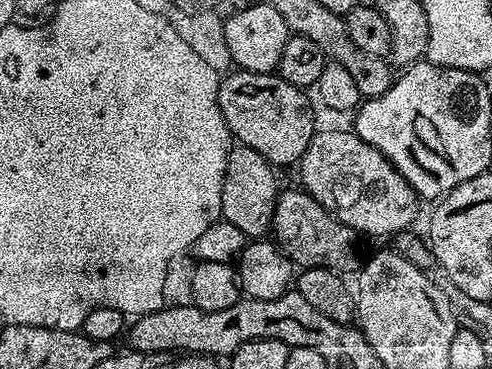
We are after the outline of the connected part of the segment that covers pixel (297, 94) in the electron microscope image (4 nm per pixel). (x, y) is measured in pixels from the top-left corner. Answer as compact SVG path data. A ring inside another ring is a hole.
M241 69L231 70L231 75L218 85L220 113L228 125L231 136L241 146L256 149L275 168L282 169L289 163L297 164L308 149L316 130L314 111L303 88L288 85L276 73L252 73Z

